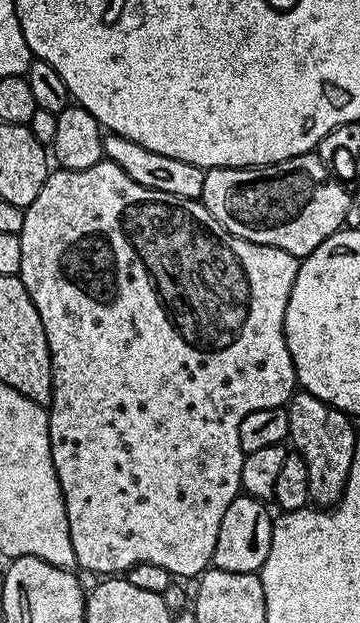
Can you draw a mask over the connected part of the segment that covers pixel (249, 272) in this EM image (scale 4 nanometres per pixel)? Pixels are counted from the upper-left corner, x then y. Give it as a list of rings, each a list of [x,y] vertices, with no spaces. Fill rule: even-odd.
[[[103,159],[103,161],[101,161],[101,162],[100,162],[100,163],[96,163],[96,164],[95,164],[95,165],[93,165],[93,166],[92,166],[92,167],[84,167],[84,171],[72,171],[72,170],[71,170],[71,169],[64,169],[64,168],[61,168],[61,167],[58,167],[58,168],[55,168],[55,170],[56,170],[56,171],[55,171],[55,173],[54,173],[54,170],[53,170],[53,172],[51,172],[51,173],[50,173],[50,174],[49,174],[49,176],[47,176],[47,179],[46,179],[46,182],[45,182],[45,183],[44,183],[44,187],[40,187],[40,195],[36,195],[36,199],[32,199],[32,203],[31,203],[31,204],[30,204],[30,205],[27,205],[27,206],[25,206],[25,210],[26,210],[26,214],[25,214],[25,215],[24,215],[24,227],[23,227],[23,228],[22,228],[22,232],[21,232],[21,233],[19,233],[19,234],[18,234],[18,238],[19,238],[19,239],[20,239],[20,271],[19,271],[19,272],[18,272],[18,276],[19,276],[19,277],[21,277],[21,278],[22,278],[22,282],[23,282],[23,283],[24,283],[24,287],[25,287],[25,288],[26,288],[26,290],[27,290],[27,291],[28,291],[28,295],[29,295],[29,296],[30,296],[30,298],[31,298],[31,299],[32,299],[32,303],[33,303],[33,304],[34,304],[34,306],[35,306],[35,307],[36,307],[36,311],[37,311],[37,312],[38,312],[38,314],[39,314],[39,315],[40,315],[40,323],[44,323],[44,335],[45,335],[45,336],[46,336],[46,338],[47,338],[47,339],[48,339],[48,347],[49,347],[49,348],[50,348],[50,362],[51,362],[51,363],[52,363],[52,375],[53,375],[53,376],[54,376],[54,397],[53,397],[53,399],[51,399],[51,400],[50,400],[50,403],[49,403],[49,406],[48,406],[48,412],[49,412],[49,414],[50,414],[50,446],[51,446],[51,447],[52,447],[52,463],[53,463],[53,464],[54,464],[54,466],[55,466],[55,467],[56,467],[56,475],[57,475],[57,476],[58,476],[58,482],[59,482],[59,483],[60,483],[60,491],[61,491],[61,492],[62,492],[62,494],[63,494],[63,495],[64,495],[64,507],[65,507],[65,508],[66,508],[66,514],[67,514],[67,515],[68,515],[68,527],[69,527],[69,528],[70,528],[70,534],[71,534],[71,535],[72,535],[72,551],[76,551],[76,559],[77,559],[77,560],[78,560],[78,569],[79,569],[79,570],[82,570],[82,571],[84,571],[84,569],[87,569],[87,571],[88,571],[88,572],[90,572],[90,573],[102,573],[102,574],[98,574],[98,575],[122,575],[122,574],[125,574],[125,572],[126,572],[126,570],[127,570],[127,569],[131,569],[131,568],[132,568],[132,567],[136,567],[136,566],[137,566],[137,565],[139,565],[139,564],[140,564],[140,563],[156,563],[156,567],[164,567],[164,568],[165,568],[165,569],[166,569],[166,570],[167,570],[167,571],[169,571],[169,573],[170,573],[170,574],[171,574],[171,575],[173,575],[173,576],[174,576],[174,577],[175,577],[175,578],[178,578],[178,579],[186,579],[186,578],[182,578],[182,577],[191,577],[191,579],[194,579],[194,578],[197,578],[197,577],[198,577],[198,576],[199,576],[199,575],[201,575],[201,574],[203,574],[203,573],[205,573],[205,572],[206,572],[206,570],[207,570],[207,569],[209,569],[209,568],[211,568],[211,565],[212,565],[212,562],[213,562],[213,560],[214,560],[214,552],[215,552],[215,551],[216,551],[216,539],[217,539],[217,538],[218,538],[218,536],[220,536],[220,519],[224,519],[224,515],[225,515],[225,513],[226,513],[226,512],[228,512],[228,506],[230,506],[230,504],[232,504],[232,502],[233,502],[233,501],[235,501],[235,500],[236,500],[236,499],[237,499],[237,497],[239,497],[239,495],[240,495],[240,494],[241,494],[241,493],[242,493],[242,480],[241,480],[241,479],[240,479],[240,467],[244,467],[244,459],[245,459],[245,458],[246,458],[246,454],[245,454],[245,453],[243,453],[243,452],[242,452],[242,448],[241,448],[241,447],[240,447],[240,423],[244,423],[244,415],[252,415],[252,411],[264,411],[264,410],[265,410],[265,409],[280,409],[280,408],[283,408],[283,406],[285,406],[285,405],[286,405],[286,404],[287,404],[287,402],[289,402],[289,400],[290,400],[290,398],[291,398],[291,397],[293,397],[293,396],[294,396],[294,394],[295,394],[295,392],[296,392],[296,371],[295,371],[295,370],[294,370],[294,364],[293,364],[293,363],[292,363],[292,355],[288,355],[288,343],[287,343],[287,342],[286,342],[286,336],[285,336],[285,335],[284,335],[284,311],[286,311],[286,310],[287,310],[287,309],[288,309],[288,295],[292,295],[292,283],[296,283],[296,271],[297,271],[297,270],[298,270],[298,267],[299,267],[299,264],[300,264],[300,261],[299,261],[299,258],[296,258],[296,257],[293,257],[293,256],[292,256],[292,255],[288,255],[288,251],[280,251],[280,247],[272,247],[272,246],[271,246],[271,245],[261,245],[261,244],[260,244],[260,243],[252,243],[252,242],[251,242],[251,241],[249,241],[249,240],[248,240],[248,239],[244,239],[244,238],[243,238],[243,237],[237,237],[237,236],[236,236],[236,235],[232,235],[232,234],[231,234],[231,233],[230,233],[230,232],[228,232],[228,231],[227,231],[227,229],[226,229],[226,228],[225,228],[225,227],[223,227],[223,226],[222,226],[222,224],[221,224],[221,223],[220,223],[220,222],[218,222],[218,220],[216,220],[216,218],[214,218],[214,216],[212,216],[212,214],[211,214],[211,213],[210,213],[210,212],[208,212],[208,210],[207,210],[207,209],[206,209],[206,207],[205,207],[205,205],[203,205],[203,204],[202,204],[202,202],[201,202],[201,200],[197,200],[197,201],[193,201],[193,200],[192,200],[192,199],[184,199],[184,198],[183,198],[183,197],[181,197],[181,196],[180,196],[180,195],[168,195],[168,194],[167,194],[167,193],[165,193],[165,192],[164,192],[164,191],[152,191],[152,187],[144,187],[144,186],[143,186],[143,185],[141,185],[141,184],[140,184],[140,183],[136,183],[136,179],[132,179],[132,175],[128,175],[128,174],[127,174],[127,173],[125,173],[125,172],[124,172],[124,171],[120,171],[120,167],[116,167],[116,163],[112,163],[112,162],[111,162],[111,161],[108,161],[108,160],[105,160],[105,159]]]

